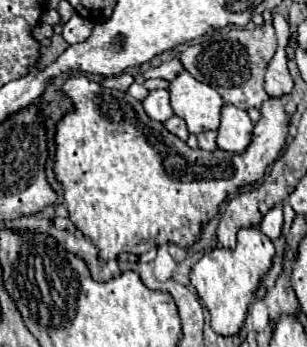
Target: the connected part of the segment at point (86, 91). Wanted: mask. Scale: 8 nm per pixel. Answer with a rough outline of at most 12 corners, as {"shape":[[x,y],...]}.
{"shape":[[85,74],[53,172],[101,262],[183,248],[289,132],[265,100],[243,154],[189,148]]}

